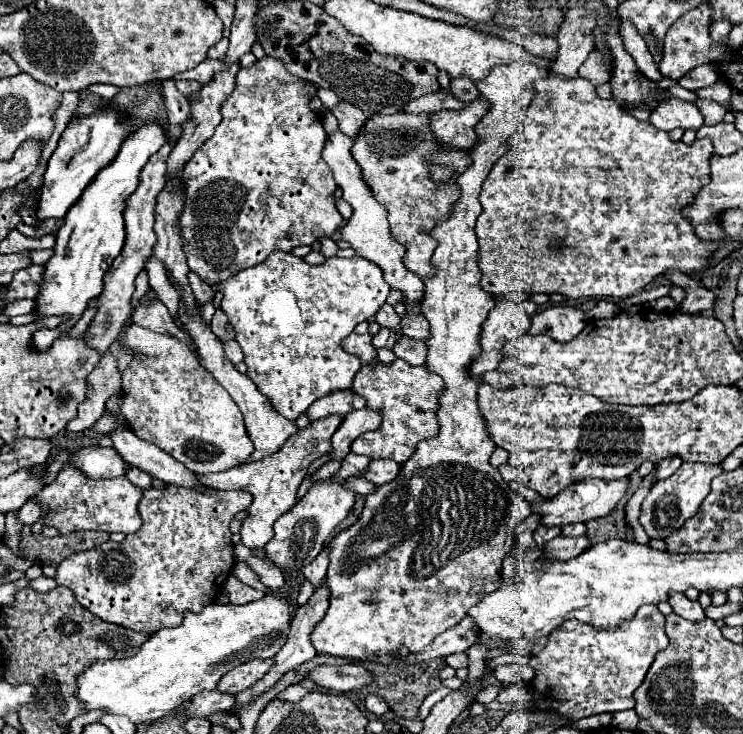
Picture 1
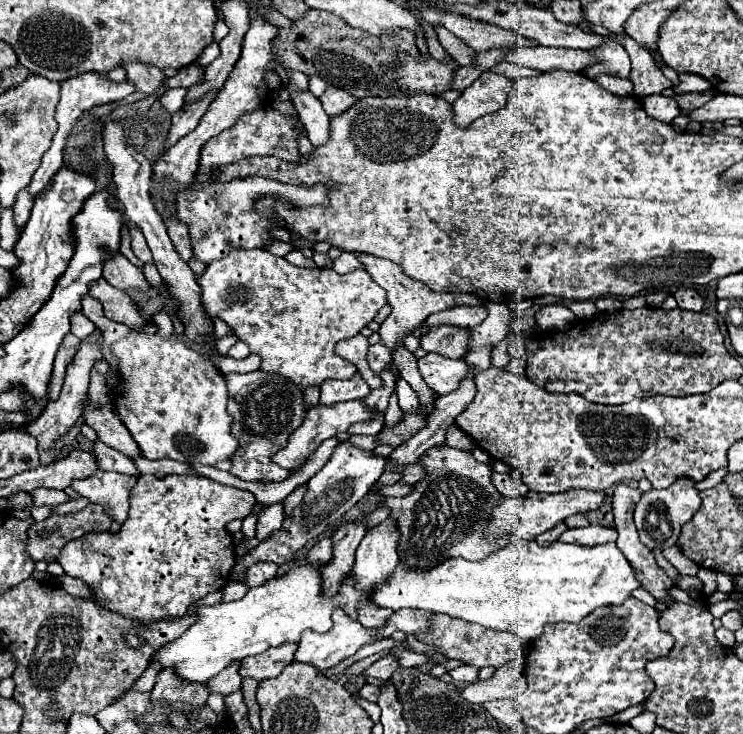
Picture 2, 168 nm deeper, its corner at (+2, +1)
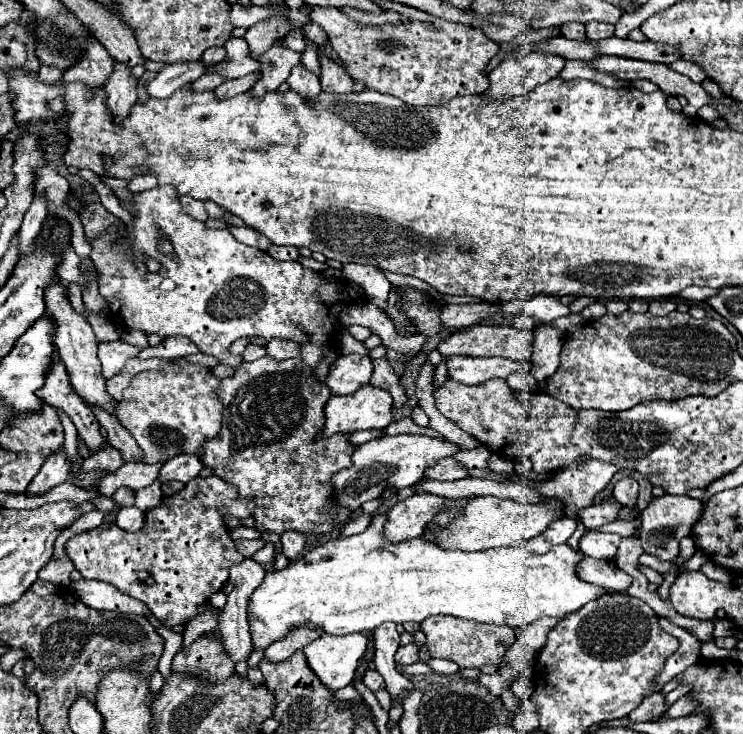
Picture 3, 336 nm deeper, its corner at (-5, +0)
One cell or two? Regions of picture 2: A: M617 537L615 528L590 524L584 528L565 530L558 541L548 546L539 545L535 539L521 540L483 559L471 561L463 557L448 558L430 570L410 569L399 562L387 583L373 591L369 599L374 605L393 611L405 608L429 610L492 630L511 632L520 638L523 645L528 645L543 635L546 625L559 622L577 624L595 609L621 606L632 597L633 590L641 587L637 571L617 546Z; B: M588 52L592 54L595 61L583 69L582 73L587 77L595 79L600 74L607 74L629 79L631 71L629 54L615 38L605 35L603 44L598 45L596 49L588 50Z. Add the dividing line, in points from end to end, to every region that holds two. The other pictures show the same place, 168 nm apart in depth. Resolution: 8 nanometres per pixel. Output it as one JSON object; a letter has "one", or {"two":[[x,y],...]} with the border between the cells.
{"A":{"two":[[558,541],[581,545],[594,545],[607,541],[615,542]]},"B":"one"}

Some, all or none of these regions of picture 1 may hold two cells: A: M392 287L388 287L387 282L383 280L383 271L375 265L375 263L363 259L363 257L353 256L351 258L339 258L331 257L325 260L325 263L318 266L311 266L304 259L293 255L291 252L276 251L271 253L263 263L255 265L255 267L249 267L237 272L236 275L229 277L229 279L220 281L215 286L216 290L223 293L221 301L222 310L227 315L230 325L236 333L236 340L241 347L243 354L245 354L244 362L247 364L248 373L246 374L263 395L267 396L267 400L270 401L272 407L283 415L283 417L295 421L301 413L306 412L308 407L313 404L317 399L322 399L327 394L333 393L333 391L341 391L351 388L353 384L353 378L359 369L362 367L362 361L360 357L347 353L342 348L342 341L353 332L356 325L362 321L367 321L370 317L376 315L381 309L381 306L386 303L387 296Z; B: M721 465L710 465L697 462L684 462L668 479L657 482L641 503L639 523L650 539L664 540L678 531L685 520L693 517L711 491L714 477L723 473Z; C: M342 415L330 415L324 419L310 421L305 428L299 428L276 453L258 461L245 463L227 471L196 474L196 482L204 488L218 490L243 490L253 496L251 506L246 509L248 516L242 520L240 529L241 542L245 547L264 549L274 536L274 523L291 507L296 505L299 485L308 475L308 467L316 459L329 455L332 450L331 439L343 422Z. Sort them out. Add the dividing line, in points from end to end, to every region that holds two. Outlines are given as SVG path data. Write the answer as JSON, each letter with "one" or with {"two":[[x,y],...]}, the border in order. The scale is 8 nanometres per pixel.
{"A":"one","B":"one","C":"one"}

